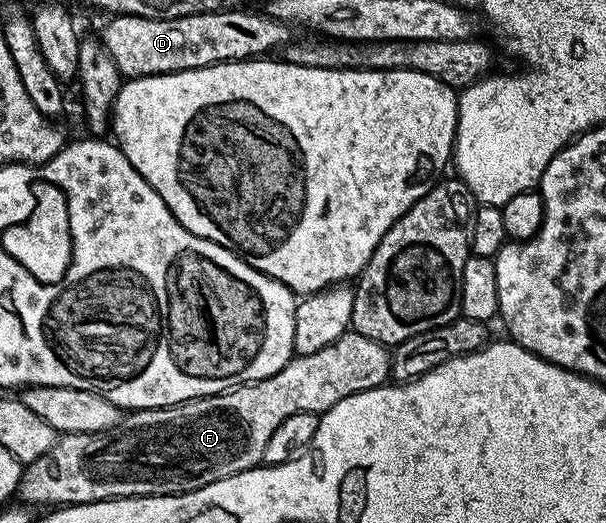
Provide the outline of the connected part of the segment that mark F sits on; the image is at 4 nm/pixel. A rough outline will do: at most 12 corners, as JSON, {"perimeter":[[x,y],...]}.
{"perimeter":[[355,331],[213,397],[65,433],[18,497],[167,497],[255,469],[278,423],[389,380]]}

